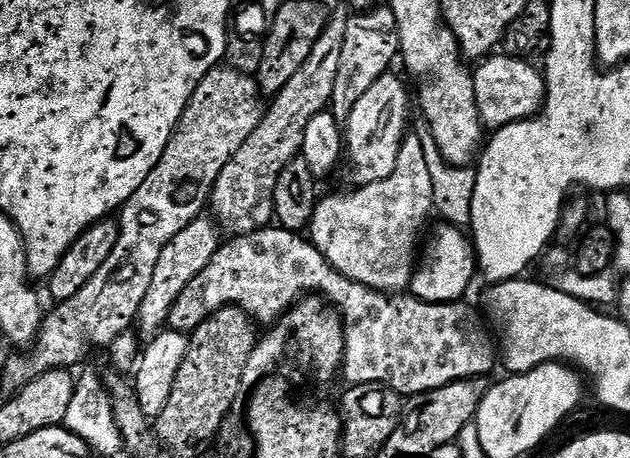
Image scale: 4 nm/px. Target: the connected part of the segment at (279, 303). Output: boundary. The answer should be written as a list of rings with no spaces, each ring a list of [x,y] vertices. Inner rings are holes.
[[[272,224],[263,230],[255,230],[253,234],[242,234],[232,236],[227,239],[217,250],[214,257],[208,259],[208,266],[202,268],[200,272],[188,284],[184,291],[170,308],[170,316],[168,317],[168,326],[171,329],[181,332],[191,332],[198,328],[198,324],[202,324],[208,319],[215,310],[220,310],[224,306],[240,306],[244,311],[251,316],[257,323],[273,324],[276,323],[284,313],[291,309],[297,299],[311,295],[315,292],[317,295],[323,296],[336,310],[339,311],[344,323],[345,334],[345,350],[344,362],[342,367],[342,378],[345,378],[345,383],[354,386],[389,386],[401,396],[411,396],[421,394],[422,392],[430,392],[434,388],[444,387],[448,383],[456,382],[462,378],[482,378],[484,374],[490,373],[494,366],[498,364],[498,351],[495,341],[491,338],[489,329],[487,328],[485,319],[481,316],[479,309],[474,305],[466,304],[467,301],[459,300],[455,302],[423,302],[420,298],[411,296],[389,296],[387,293],[372,290],[368,286],[358,284],[354,280],[350,280],[346,276],[342,276],[327,260],[322,256],[322,252],[318,252],[318,248],[313,246],[307,237],[301,236],[297,231],[285,230],[279,225]]]

